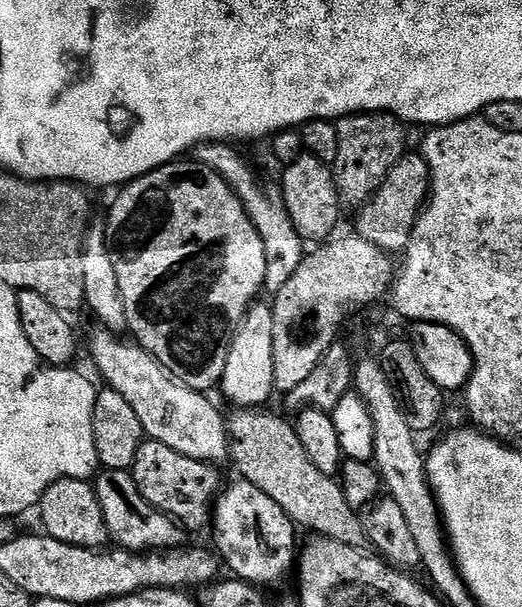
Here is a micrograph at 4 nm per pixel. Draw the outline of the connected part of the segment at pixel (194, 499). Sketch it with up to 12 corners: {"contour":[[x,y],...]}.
{"contour":[[146,439],[132,472],[144,499],[190,530],[224,485],[211,462]]}

